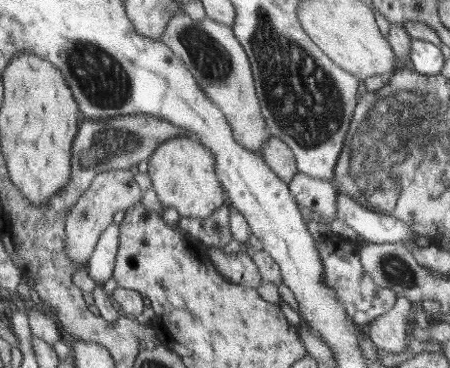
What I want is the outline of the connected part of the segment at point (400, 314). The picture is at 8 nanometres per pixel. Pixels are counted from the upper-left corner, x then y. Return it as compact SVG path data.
M398 297L389 312L377 317L370 324L369 337L377 348L388 352L403 351L407 345L405 329L411 317L411 300Z

